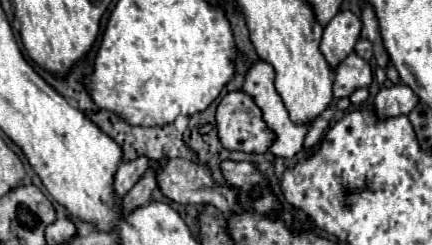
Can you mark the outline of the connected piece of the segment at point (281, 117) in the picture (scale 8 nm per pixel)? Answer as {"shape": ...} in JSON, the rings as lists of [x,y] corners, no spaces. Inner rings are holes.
{"shape":[[[257,62],[245,76],[245,86],[243,86],[243,92],[249,94],[255,104],[259,106],[261,114],[263,114],[263,120],[267,124],[267,128],[273,132],[273,142],[269,146],[269,152],[277,158],[293,158],[301,148],[303,148],[303,140],[311,128],[311,124],[295,124],[291,118],[289,118],[289,112],[283,104],[283,100],[279,98],[277,90],[275,90],[275,70],[271,70],[271,66],[267,62]]]}

